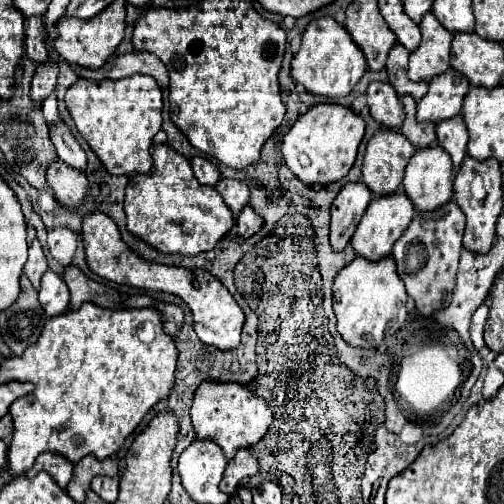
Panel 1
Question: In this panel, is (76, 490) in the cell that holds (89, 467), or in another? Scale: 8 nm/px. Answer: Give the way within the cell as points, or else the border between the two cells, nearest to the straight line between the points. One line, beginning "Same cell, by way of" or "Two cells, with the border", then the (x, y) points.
Same cell, by way of (80, 479)

